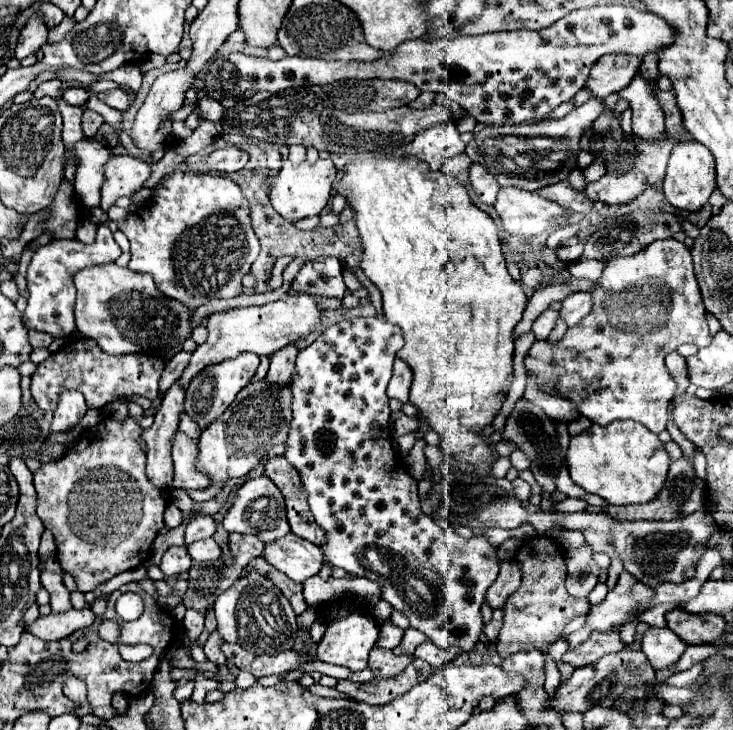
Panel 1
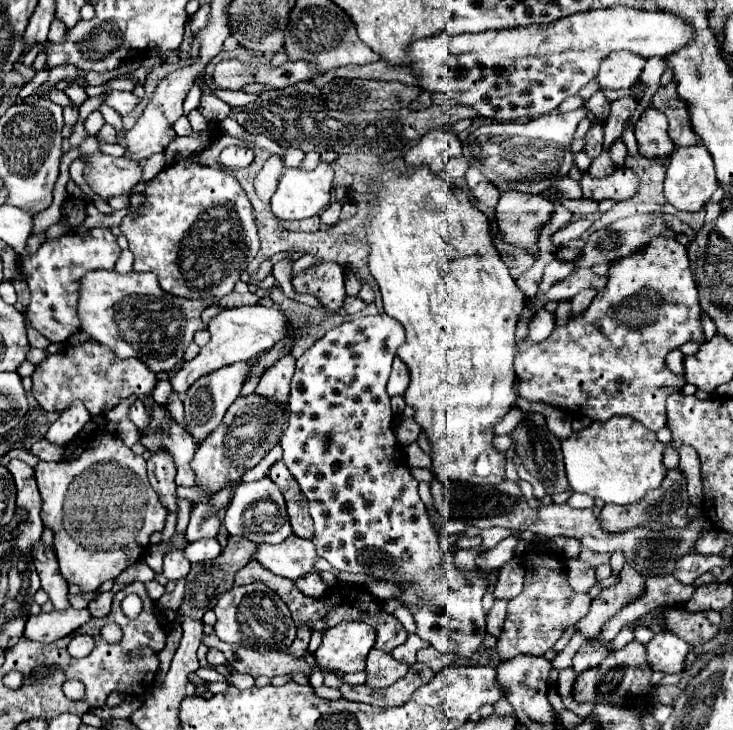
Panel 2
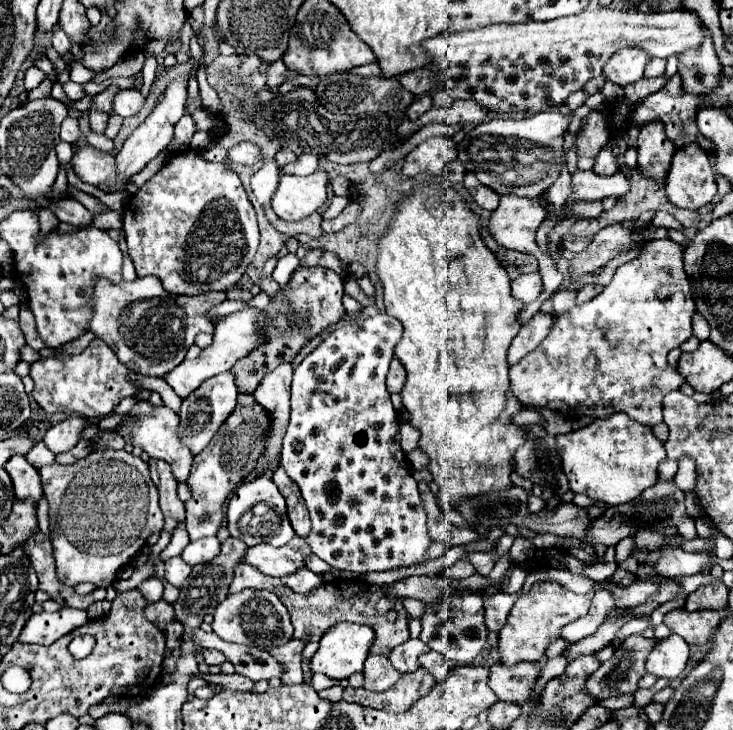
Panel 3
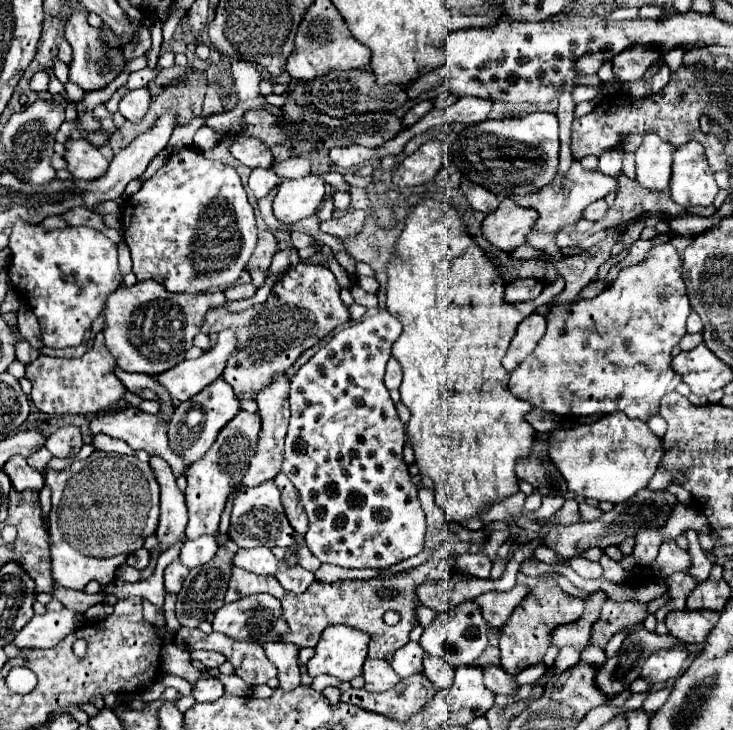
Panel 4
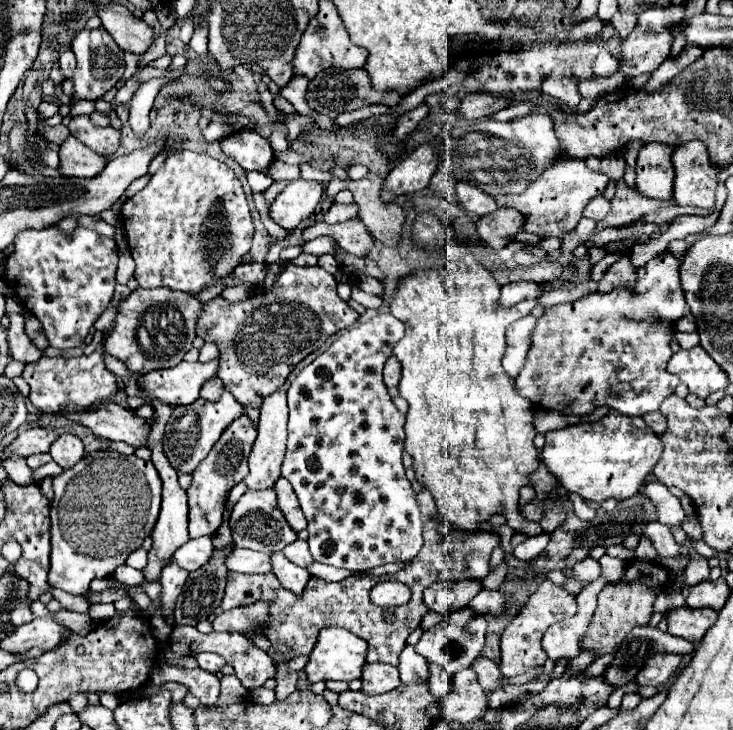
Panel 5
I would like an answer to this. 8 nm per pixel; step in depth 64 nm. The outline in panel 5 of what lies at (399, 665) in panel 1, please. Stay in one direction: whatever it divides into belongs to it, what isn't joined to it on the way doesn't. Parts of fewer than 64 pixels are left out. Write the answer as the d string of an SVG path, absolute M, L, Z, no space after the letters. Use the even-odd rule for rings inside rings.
M370 662L364 664L360 692L368 694L368 696L376 696L376 694L390 692L398 684L400 684L398 668L394 668L390 664L370 664Z

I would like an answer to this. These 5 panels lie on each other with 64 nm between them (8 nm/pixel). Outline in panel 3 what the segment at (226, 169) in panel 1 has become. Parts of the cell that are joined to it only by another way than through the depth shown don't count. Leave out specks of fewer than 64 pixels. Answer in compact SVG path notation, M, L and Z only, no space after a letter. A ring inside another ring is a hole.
M240 142L230 148L228 156L230 156L230 160L234 160L238 164L256 164L262 158L262 152L252 142Z

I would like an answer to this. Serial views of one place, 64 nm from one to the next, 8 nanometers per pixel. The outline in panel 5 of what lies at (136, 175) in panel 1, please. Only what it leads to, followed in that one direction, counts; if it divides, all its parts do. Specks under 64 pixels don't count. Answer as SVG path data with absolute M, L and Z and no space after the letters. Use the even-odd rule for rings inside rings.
M68 136L58 150L60 154L60 172L68 178L92 178L100 174L106 166L106 160L78 142L74 136Z

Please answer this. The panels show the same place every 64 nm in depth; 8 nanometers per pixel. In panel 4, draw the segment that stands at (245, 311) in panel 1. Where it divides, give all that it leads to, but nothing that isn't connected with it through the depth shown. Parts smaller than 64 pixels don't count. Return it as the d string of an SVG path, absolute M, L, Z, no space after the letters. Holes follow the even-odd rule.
M222 330L218 334L218 344L210 352L202 354L198 360L184 360L172 370L154 376L154 380L164 386L170 398L178 402L190 400L208 384L212 384L212 380L222 376L224 364L236 348L240 348L240 344L236 342L236 334L232 330Z

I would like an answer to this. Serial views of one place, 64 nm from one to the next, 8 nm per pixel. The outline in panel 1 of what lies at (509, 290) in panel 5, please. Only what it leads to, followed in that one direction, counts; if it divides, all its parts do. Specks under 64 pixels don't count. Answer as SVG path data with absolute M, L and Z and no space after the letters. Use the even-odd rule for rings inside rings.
M530 268L528 272L524 272L522 274L522 278L520 278L520 282L524 284L524 286L528 286L528 288L538 288L540 284L542 284L542 272L540 272L540 268Z

